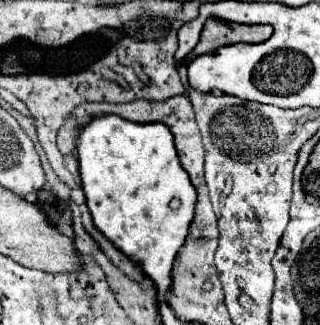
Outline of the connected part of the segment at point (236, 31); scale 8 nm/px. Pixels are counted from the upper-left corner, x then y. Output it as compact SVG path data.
M208 19L198 45L194 47L194 55L214 53L224 45L234 43L262 43L272 35L270 25L240 25L240 23L224 23L218 19Z

